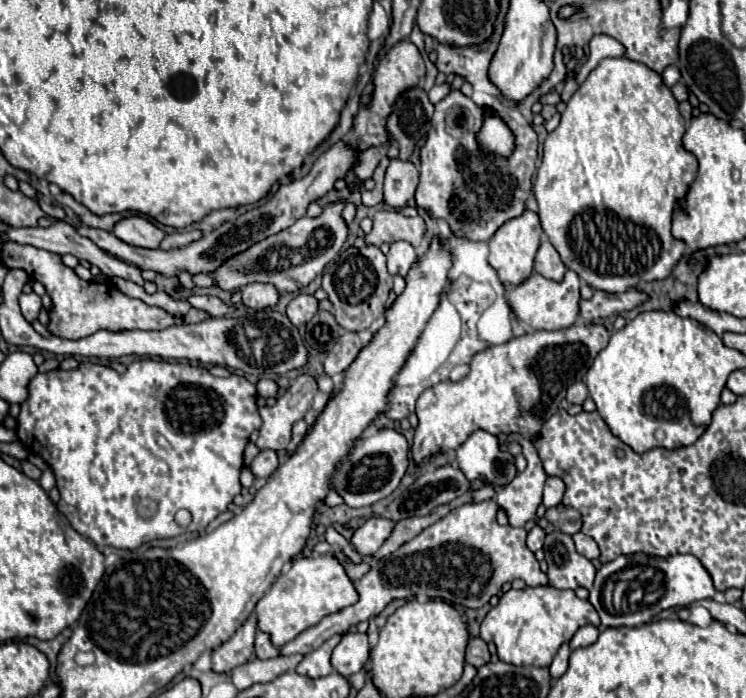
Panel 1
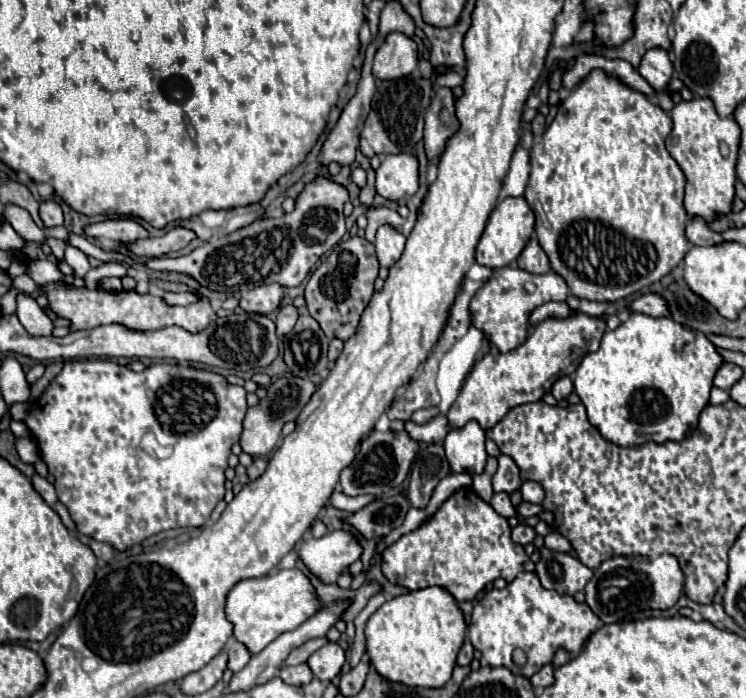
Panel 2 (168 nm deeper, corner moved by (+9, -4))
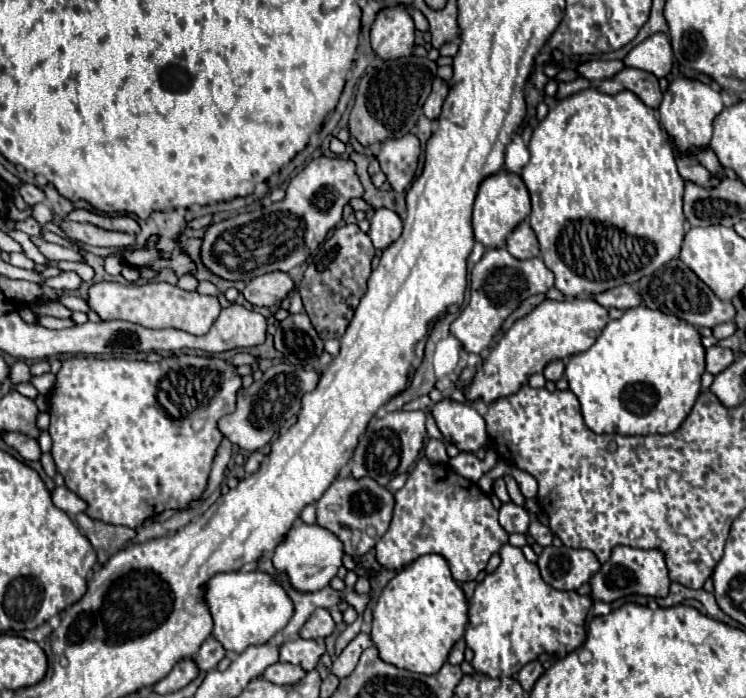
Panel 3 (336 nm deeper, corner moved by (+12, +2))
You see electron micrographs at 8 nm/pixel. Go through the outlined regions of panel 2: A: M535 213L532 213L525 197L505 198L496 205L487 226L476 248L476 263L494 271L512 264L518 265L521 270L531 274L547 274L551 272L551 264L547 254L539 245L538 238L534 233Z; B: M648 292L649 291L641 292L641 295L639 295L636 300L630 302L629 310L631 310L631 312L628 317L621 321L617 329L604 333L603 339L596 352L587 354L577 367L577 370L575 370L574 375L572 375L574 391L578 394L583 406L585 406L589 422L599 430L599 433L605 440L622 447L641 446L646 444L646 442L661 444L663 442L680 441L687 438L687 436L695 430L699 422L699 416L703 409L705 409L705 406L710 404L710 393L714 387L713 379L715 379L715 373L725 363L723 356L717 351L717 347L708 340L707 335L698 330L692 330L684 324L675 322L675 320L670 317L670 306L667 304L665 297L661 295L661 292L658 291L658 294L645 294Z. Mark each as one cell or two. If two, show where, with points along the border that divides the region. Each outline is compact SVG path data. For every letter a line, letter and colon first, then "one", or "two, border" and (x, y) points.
A: two, border (534, 236), (526, 242), (515, 263)
B: two, border (631, 312), (640, 311), (653, 317), (670, 317)

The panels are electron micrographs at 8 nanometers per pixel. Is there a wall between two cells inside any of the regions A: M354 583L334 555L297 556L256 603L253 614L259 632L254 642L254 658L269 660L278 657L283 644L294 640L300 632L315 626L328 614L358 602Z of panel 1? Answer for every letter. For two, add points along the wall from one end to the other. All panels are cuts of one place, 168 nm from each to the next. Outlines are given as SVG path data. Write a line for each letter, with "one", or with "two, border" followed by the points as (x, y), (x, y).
A: two, border (259, 632), (263, 631), (270, 638), (271, 643), (279, 648)

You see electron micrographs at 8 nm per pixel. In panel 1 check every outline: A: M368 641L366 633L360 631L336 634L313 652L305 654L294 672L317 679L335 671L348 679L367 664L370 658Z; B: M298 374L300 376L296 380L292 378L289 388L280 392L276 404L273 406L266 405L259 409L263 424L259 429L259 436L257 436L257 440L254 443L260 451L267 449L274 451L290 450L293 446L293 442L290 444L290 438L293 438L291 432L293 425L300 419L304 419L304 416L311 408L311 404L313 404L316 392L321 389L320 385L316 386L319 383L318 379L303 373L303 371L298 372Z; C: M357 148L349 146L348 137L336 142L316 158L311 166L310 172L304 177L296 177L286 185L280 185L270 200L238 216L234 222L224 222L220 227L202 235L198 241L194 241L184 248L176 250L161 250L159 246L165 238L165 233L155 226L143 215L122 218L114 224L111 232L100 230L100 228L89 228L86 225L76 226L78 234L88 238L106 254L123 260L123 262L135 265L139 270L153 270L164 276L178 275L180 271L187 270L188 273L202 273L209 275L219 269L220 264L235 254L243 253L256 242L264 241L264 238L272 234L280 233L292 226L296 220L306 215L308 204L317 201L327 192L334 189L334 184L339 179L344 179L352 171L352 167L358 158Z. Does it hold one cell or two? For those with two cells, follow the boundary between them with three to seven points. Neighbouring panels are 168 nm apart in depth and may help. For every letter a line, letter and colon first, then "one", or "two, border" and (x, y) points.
A: two, border (342, 635), (339, 642), (331, 650), (330, 663), (333, 670)
B: one
C: two, border (111, 232), (132, 245), (158, 249)

